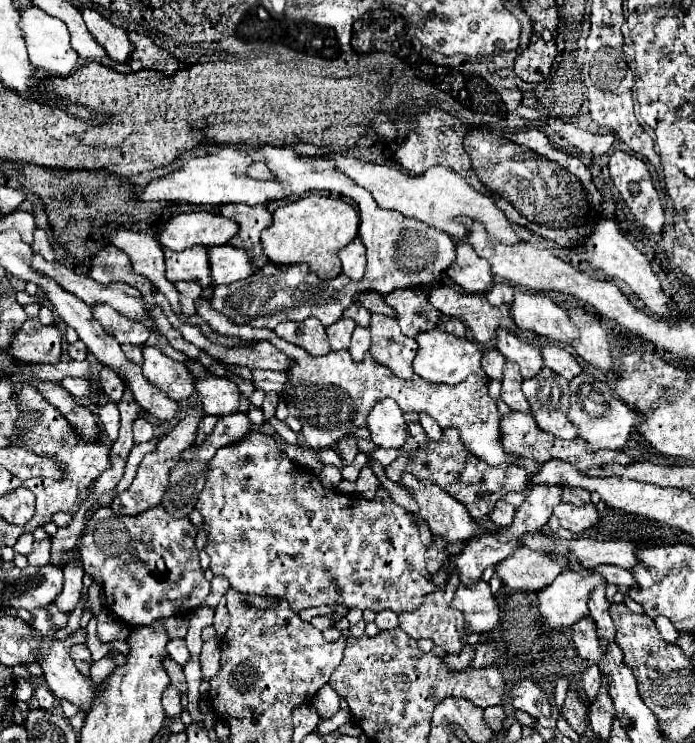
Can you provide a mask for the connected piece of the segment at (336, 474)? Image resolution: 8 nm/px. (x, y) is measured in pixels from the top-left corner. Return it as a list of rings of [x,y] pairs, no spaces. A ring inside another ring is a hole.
[[[323,466],[321,474],[319,474],[319,480],[321,480],[321,484],[323,484],[325,488],[337,488],[339,482],[343,480],[343,478],[341,478],[341,470],[335,468],[335,466]]]

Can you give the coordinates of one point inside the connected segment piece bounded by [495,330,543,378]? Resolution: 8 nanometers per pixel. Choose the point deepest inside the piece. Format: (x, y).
(528, 357)

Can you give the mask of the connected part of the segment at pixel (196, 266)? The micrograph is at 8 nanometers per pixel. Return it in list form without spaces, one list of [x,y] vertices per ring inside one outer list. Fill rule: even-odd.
[[[193,246],[183,252],[173,252],[165,250],[165,278],[169,282],[179,282],[179,280],[189,280],[189,282],[199,282],[203,288],[209,288],[211,274],[209,274],[209,260],[207,252],[203,246]]]

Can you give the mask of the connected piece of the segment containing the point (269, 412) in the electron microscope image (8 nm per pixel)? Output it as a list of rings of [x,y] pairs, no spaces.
[[[267,394],[267,396],[265,396],[263,406],[261,406],[261,410],[263,410],[263,414],[265,414],[265,420],[269,420],[269,418],[275,416],[277,402],[279,402],[279,396],[277,396],[277,394]]]

